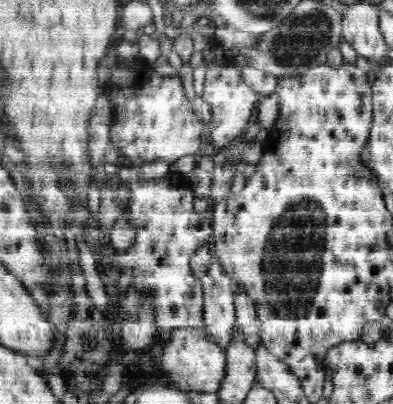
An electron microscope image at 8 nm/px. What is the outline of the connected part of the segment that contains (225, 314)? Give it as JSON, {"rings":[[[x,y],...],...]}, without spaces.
{"rings":[[[213,260],[207,276],[200,278],[204,292],[204,330],[210,338],[227,350],[236,328],[234,305],[236,284],[223,272],[217,260]]]}

